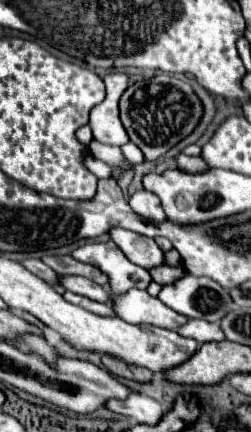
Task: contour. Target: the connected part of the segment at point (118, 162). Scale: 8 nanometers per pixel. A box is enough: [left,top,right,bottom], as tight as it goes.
[89,139,131,170]

